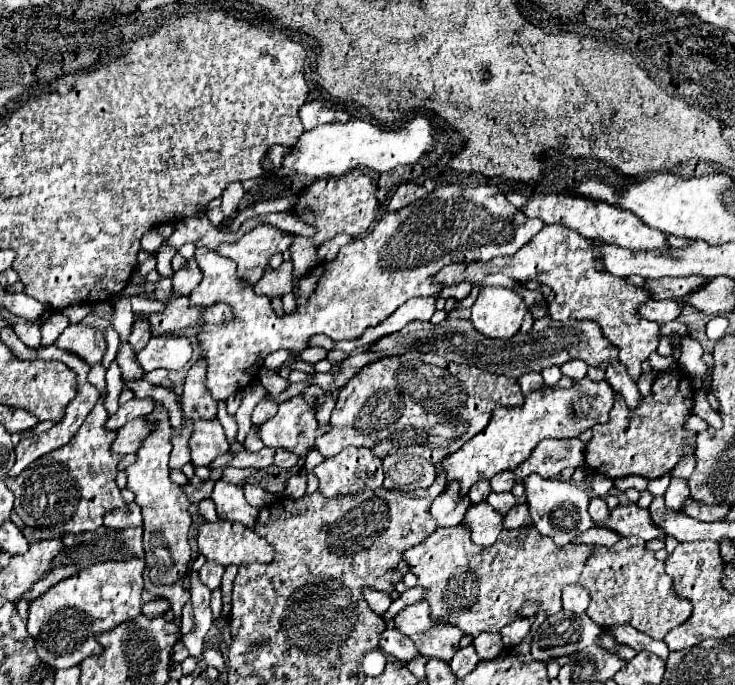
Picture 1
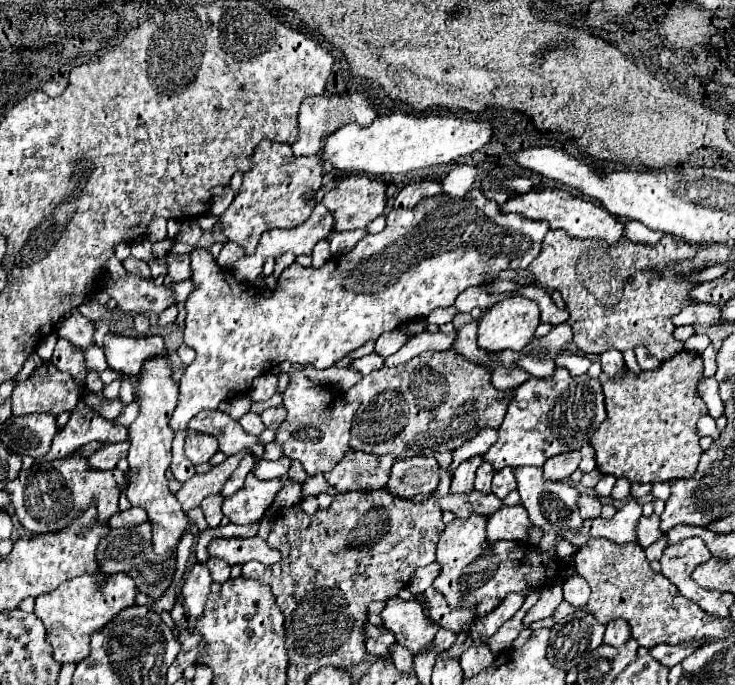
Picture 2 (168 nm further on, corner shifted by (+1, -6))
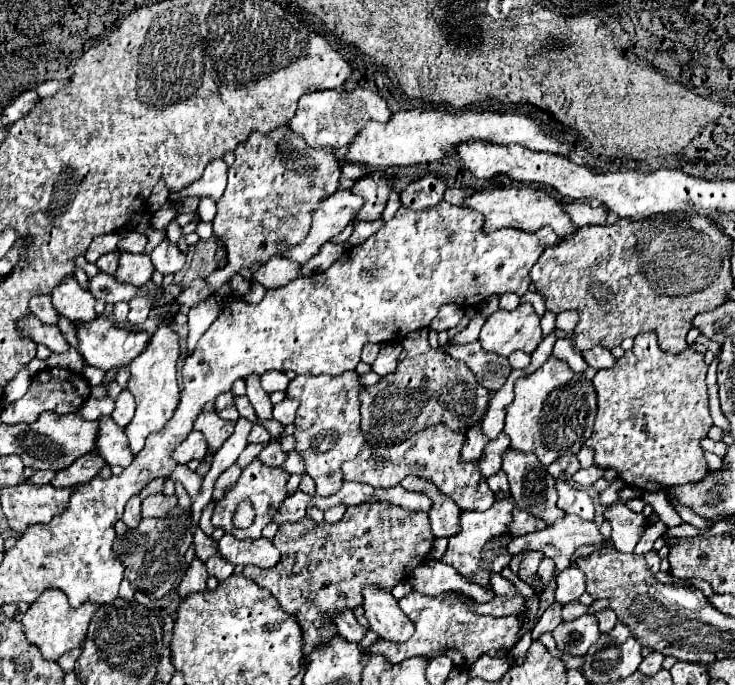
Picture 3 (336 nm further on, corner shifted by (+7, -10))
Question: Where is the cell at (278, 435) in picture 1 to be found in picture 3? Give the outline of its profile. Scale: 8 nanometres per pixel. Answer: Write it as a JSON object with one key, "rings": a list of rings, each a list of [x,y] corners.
{"rings":[[[345,372],[341,376],[295,376],[289,382],[287,398],[301,400],[295,418],[295,450],[303,454],[307,474],[317,484],[319,496],[331,496],[345,482],[341,476],[341,464],[353,460],[365,436],[361,434],[361,414],[359,414],[359,392],[363,384],[359,382],[359,372]]]}

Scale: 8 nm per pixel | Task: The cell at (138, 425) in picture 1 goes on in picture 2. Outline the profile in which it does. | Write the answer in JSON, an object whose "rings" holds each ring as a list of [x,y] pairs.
{"rings":[[[129,438],[123,440],[123,442],[115,442],[115,444],[105,444],[101,450],[97,450],[89,458],[91,468],[97,468],[97,470],[113,470],[117,466],[117,462],[127,456],[129,444],[131,444]]]}

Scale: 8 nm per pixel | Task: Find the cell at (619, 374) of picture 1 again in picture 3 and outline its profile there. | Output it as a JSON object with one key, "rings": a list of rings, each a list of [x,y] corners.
{"rings":[[[593,346],[589,350],[583,352],[583,358],[585,362],[595,368],[595,370],[601,370],[601,368],[611,368],[615,364],[615,356],[611,354],[611,350],[607,350],[605,346]]]}

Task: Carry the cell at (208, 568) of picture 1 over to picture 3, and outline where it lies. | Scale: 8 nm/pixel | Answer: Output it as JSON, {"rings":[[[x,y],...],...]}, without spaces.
{"rings":[[[217,552],[215,556],[211,556],[211,558],[205,562],[205,566],[207,566],[207,570],[209,570],[209,576],[215,576],[219,582],[225,580],[225,578],[229,578],[229,576],[233,574],[233,568],[235,568],[233,564],[225,562],[219,552]]]}

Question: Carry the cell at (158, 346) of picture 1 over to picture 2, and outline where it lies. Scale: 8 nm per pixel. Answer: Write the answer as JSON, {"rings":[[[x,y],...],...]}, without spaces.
{"rings":[[[115,336],[105,338],[105,356],[109,368],[123,372],[127,376],[139,376],[143,364],[155,356],[167,356],[167,348],[161,336]]]}

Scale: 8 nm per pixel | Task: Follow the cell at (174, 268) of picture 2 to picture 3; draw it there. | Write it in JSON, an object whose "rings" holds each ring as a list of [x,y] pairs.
{"rings":[[[165,234],[163,242],[151,252],[151,262],[161,274],[177,274],[185,266],[185,252],[177,244],[171,244]]]}

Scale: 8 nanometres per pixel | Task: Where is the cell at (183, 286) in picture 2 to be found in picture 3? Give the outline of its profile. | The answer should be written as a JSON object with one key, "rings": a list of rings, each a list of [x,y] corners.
{"rings":[[[277,126],[277,128],[271,130],[269,134],[251,132],[249,138],[235,148],[235,162],[233,162],[233,166],[229,166],[229,182],[227,182],[227,188],[225,188],[223,196],[217,200],[217,216],[215,216],[215,220],[213,220],[213,232],[215,232],[215,236],[219,236],[219,238],[223,240],[225,250],[227,250],[227,262],[229,262],[229,264],[227,264],[223,270],[217,270],[217,272],[213,272],[211,276],[207,276],[209,286],[217,292],[217,290],[221,288],[221,284],[227,282],[239,268],[249,268],[249,266],[255,264],[255,262],[257,262],[257,264],[265,264],[265,262],[267,262],[269,258],[273,258],[273,256],[285,256],[283,250],[279,248],[281,244],[285,244],[285,246],[295,246],[295,244],[299,244],[301,240],[305,240],[305,236],[309,234],[309,224],[311,224],[313,212],[317,210],[317,204],[319,204],[321,200],[329,198],[333,192],[337,192],[339,180],[341,180],[341,164],[339,164],[339,160],[335,158],[335,152],[329,152],[329,148],[309,148],[309,146],[305,144],[305,140],[301,140],[301,136],[297,136],[289,126]]]}

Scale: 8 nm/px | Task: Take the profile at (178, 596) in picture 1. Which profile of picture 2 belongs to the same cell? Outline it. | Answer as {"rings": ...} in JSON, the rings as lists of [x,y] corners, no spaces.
{"rings":[[[145,522],[141,526],[133,526],[133,528],[109,530],[109,534],[99,542],[99,548],[97,548],[95,554],[97,554],[97,560],[99,560],[101,572],[107,572],[107,574],[125,572],[125,574],[129,574],[135,580],[137,590],[151,596],[153,600],[163,596],[163,592],[169,588],[173,572],[175,572],[175,554],[173,556],[169,556],[169,554],[157,556],[153,552],[149,522]]]}

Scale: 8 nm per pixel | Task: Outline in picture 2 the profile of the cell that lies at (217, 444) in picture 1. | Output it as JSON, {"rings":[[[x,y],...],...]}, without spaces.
{"rings":[[[187,430],[185,438],[185,456],[193,462],[193,466],[209,462],[217,452],[217,440],[215,436],[199,434],[193,430]]]}

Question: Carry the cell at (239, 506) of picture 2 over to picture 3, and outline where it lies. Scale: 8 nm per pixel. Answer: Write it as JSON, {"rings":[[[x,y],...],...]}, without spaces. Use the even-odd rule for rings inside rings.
{"rings":[[[253,460],[239,476],[237,484],[217,502],[215,506],[215,512],[213,512],[213,518],[211,518],[211,524],[215,528],[223,528],[227,534],[233,534],[235,538],[261,538],[261,530],[273,520],[273,514],[277,512],[277,508],[281,506],[281,500],[285,500],[287,496],[287,480],[289,480],[289,472],[285,472],[283,468],[271,468],[271,466],[265,466],[261,464],[261,460]],[[241,500],[251,500],[253,502],[253,508],[255,508],[255,522],[241,530],[241,528],[235,528],[231,524],[231,518],[233,518],[233,512],[237,508],[237,504]]]}

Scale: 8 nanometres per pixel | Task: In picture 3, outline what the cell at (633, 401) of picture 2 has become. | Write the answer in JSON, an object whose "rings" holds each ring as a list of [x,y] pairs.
{"rings":[[[655,332],[639,334],[635,338],[635,346],[625,352],[625,356],[619,358],[613,368],[599,370],[593,378],[599,412],[593,434],[585,444],[595,450],[595,464],[601,468],[615,468],[625,484],[641,492],[657,492],[671,486],[701,482],[707,476],[709,466],[699,442],[713,426],[705,374],[707,364],[701,352],[687,348],[681,354],[667,354],[659,348]]]}

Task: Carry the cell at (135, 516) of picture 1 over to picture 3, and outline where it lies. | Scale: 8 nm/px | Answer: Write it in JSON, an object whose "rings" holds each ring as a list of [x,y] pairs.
{"rings":[[[133,496],[133,498],[127,502],[125,514],[123,514],[123,522],[125,522],[129,528],[137,528],[137,524],[141,522],[141,498],[139,498],[139,496]]]}

